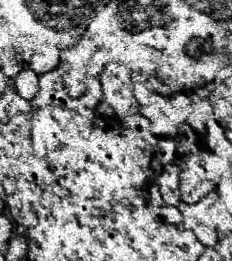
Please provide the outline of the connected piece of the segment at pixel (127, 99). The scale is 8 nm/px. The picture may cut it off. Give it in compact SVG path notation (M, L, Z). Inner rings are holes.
M107 63L101 73L101 85L105 101L117 111L119 117L127 117L137 111L137 101L133 97L133 79L123 63Z

